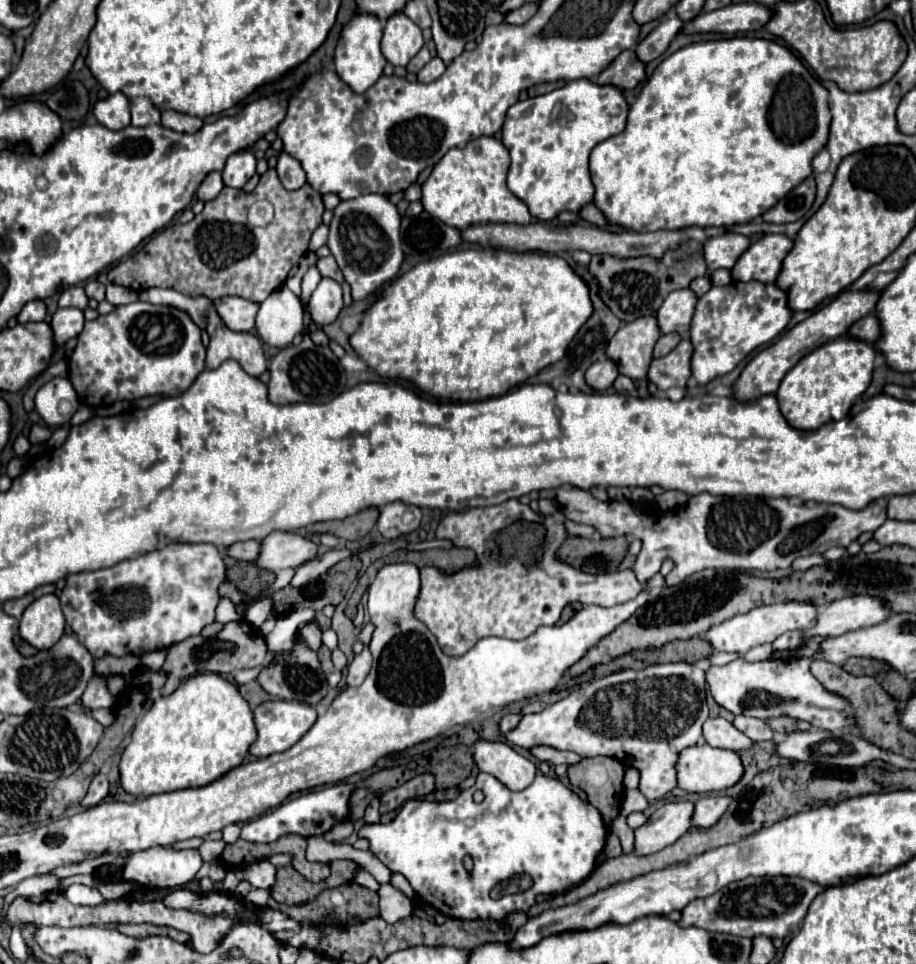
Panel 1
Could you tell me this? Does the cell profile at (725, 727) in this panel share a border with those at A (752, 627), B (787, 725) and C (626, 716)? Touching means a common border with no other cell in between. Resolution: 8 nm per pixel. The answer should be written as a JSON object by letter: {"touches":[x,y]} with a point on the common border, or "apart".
{"A":"apart","B":"apart","C":{"touches":[702,729]}}

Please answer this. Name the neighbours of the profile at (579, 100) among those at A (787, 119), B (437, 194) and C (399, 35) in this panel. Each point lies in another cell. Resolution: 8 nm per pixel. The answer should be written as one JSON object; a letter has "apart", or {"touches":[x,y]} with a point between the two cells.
{"A":{"touches":[599,143]},"B":{"touches":[506,182]},"C":"apart"}

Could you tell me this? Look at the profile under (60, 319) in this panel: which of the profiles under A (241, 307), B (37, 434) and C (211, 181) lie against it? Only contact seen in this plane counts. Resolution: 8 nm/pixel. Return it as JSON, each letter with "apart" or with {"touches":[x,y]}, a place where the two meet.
{"A":"apart","B":"apart","C":"apart"}

